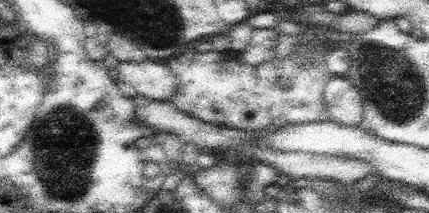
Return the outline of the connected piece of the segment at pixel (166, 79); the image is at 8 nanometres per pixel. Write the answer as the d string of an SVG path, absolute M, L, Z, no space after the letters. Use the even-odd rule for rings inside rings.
M154 59L140 63L112 61L119 72L120 80L130 84L137 94L154 101L171 101L178 89L176 74L168 64L158 64Z

